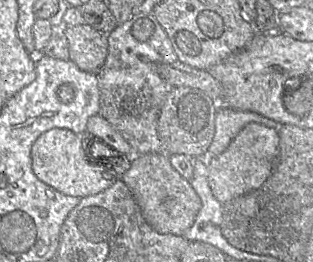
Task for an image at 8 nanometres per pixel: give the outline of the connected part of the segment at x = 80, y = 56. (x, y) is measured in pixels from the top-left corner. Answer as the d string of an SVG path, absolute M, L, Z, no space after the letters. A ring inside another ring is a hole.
M87 24L64 26L60 32L68 42L69 60L82 71L97 74L108 54L107 35Z

